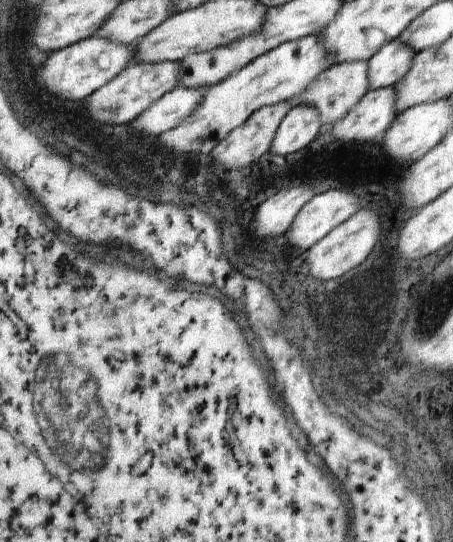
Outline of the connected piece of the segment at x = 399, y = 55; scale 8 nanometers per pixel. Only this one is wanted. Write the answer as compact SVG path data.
M397 39L386 43L367 61L368 89L393 86L408 71L415 53Z

